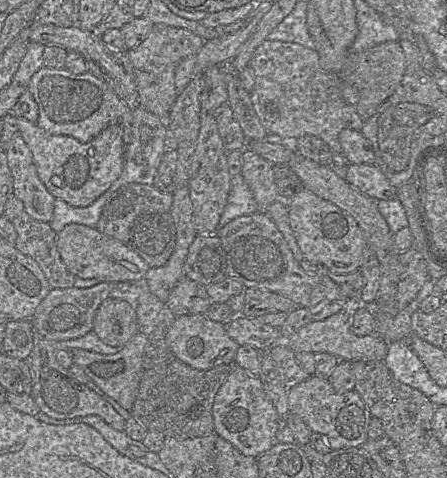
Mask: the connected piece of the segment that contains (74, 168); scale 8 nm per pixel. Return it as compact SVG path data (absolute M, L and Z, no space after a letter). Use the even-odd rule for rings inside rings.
M23 117L17 118L17 124L18 133L32 152L40 180L55 198L72 206L85 207L93 203L123 171L125 147L118 124L109 125L85 143L66 135L52 135ZM52 176L59 178L59 185L52 183Z

